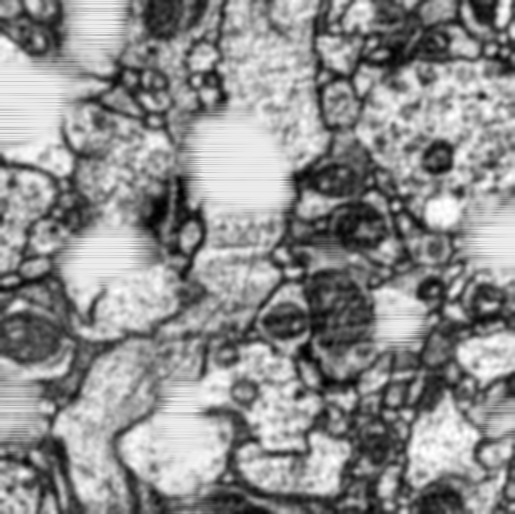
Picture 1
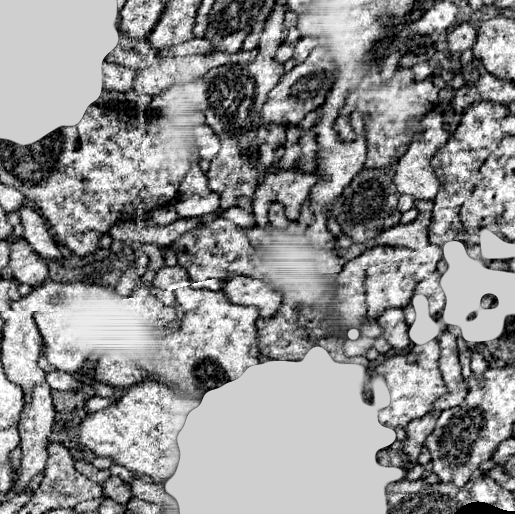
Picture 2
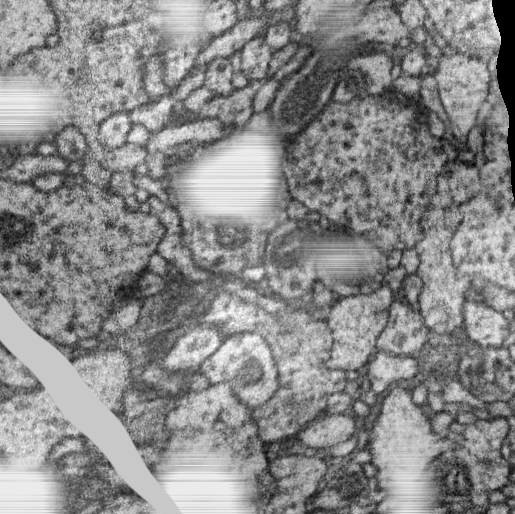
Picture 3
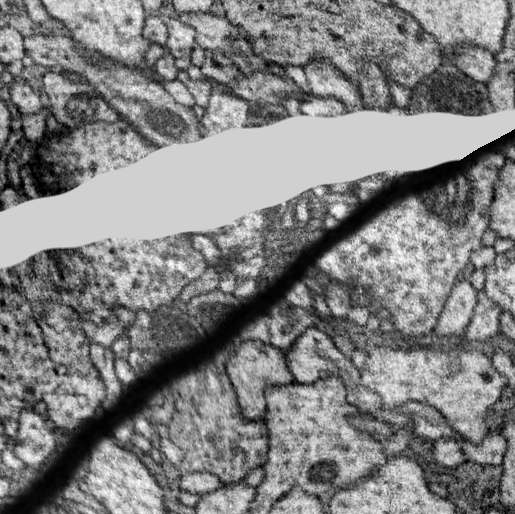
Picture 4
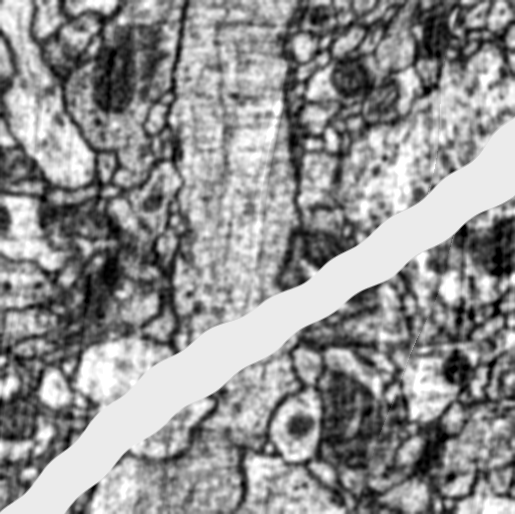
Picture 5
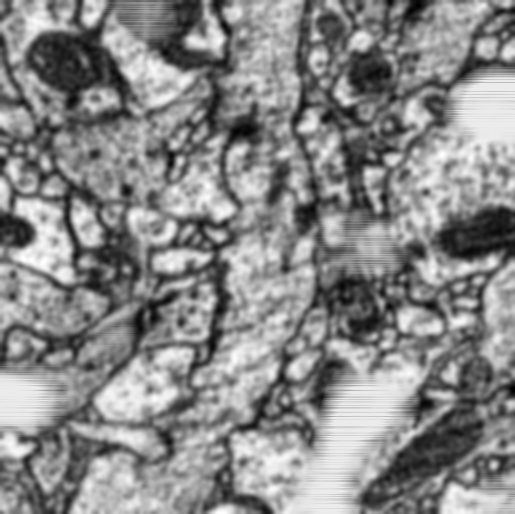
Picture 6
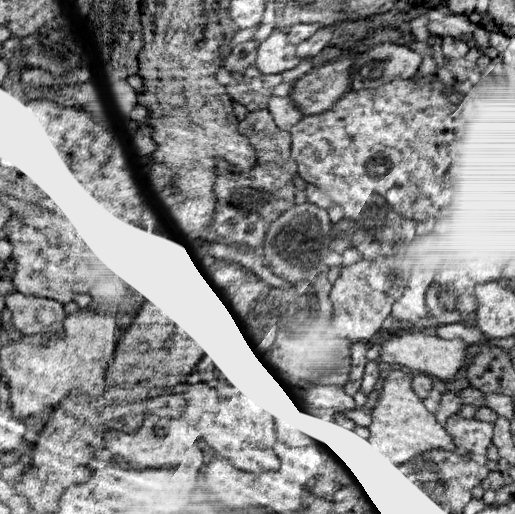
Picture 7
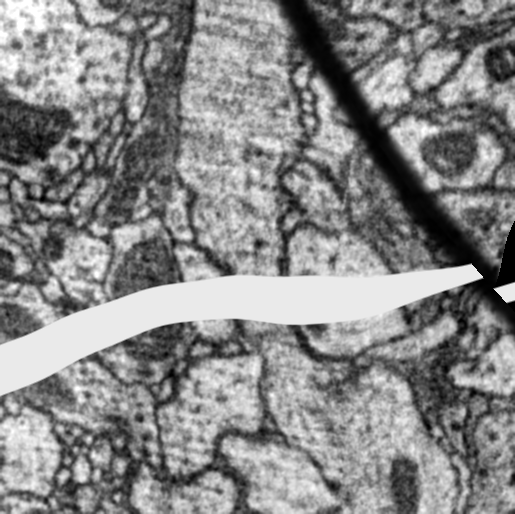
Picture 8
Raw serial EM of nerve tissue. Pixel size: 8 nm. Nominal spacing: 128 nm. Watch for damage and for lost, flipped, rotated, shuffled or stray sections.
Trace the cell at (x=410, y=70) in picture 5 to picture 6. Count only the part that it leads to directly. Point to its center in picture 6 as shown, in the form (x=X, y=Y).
(x=398, y=126)

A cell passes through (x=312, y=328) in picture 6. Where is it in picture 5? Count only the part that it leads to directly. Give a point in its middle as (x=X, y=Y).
(x=308, y=363)

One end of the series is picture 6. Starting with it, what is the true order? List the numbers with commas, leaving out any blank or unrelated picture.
6, 8, 5, 1, 7, 3, 4, 2

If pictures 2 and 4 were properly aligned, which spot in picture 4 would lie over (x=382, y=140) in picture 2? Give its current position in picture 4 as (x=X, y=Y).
(x=140, y=270)

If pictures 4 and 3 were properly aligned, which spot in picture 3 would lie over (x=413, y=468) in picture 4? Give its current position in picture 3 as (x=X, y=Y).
(x=82, y=493)

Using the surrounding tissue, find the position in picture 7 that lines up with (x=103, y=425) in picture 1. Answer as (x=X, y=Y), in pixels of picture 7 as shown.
(x=43, y=494)

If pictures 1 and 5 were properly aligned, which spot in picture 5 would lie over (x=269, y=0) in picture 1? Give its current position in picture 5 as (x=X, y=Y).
(x=220, y=60)

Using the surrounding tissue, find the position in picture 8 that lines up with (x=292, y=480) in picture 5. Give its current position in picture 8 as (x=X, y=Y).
(x=217, y=373)

